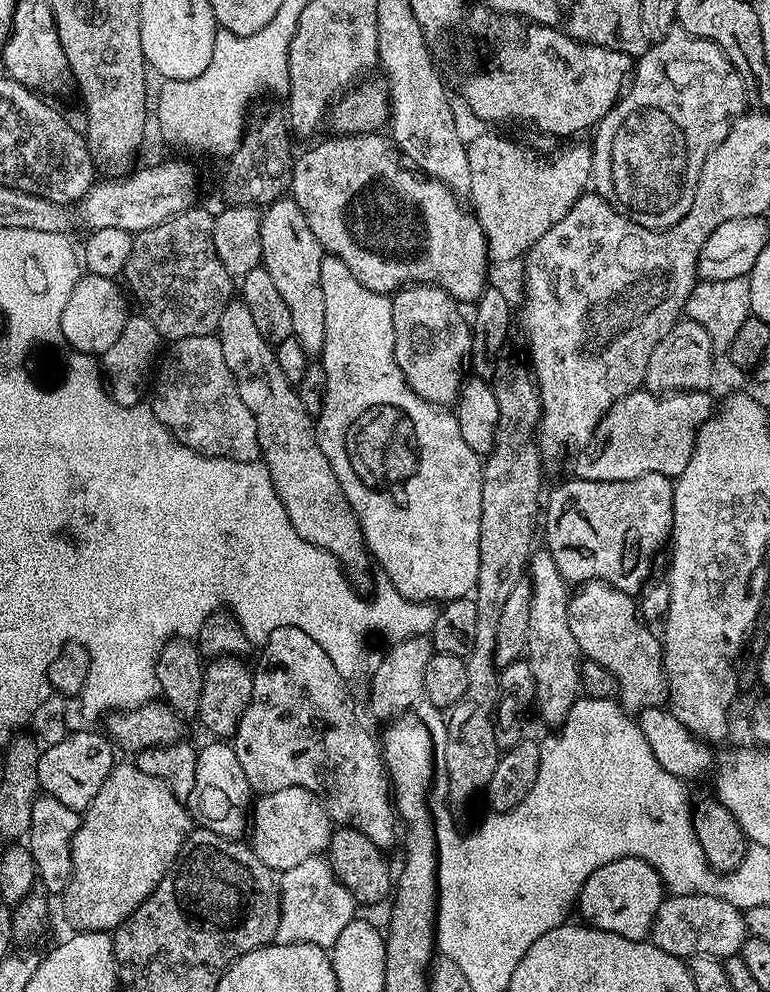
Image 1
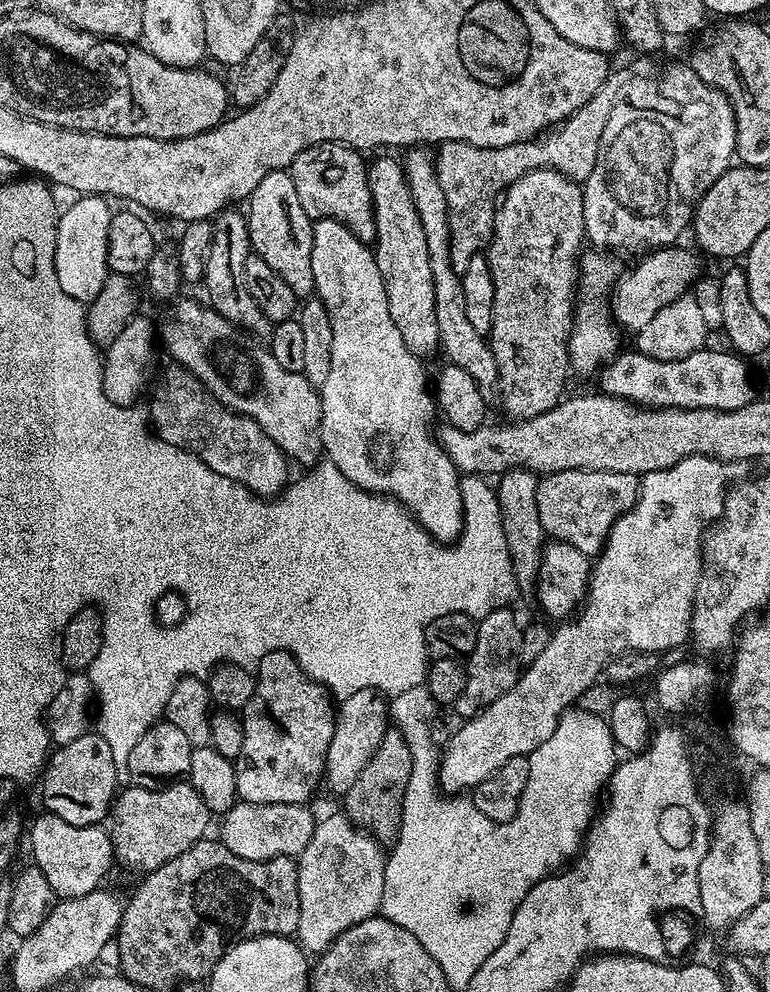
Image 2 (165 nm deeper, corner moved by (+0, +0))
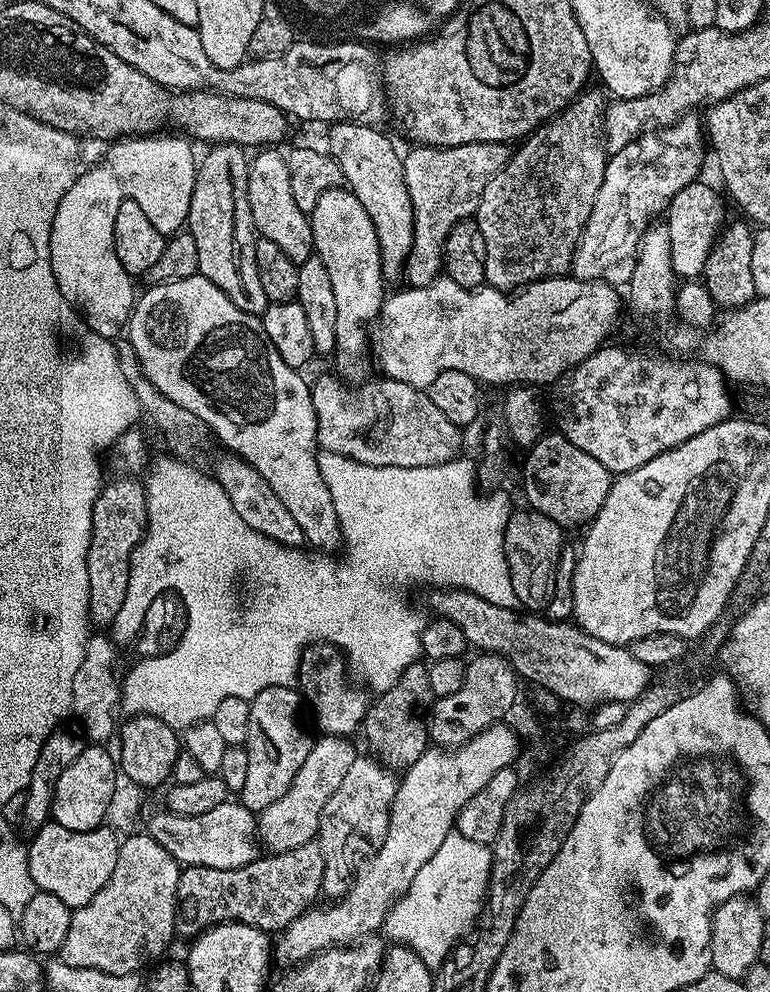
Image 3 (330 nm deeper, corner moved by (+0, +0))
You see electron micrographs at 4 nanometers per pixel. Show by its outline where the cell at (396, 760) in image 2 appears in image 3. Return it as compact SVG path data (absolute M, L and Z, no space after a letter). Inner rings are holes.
M417 662L408 666L396 684L379 693L374 700L370 708L365 709L361 729L364 728L373 757L385 767L402 772L413 765L428 750L430 744L425 716L434 697L430 690L427 665Z

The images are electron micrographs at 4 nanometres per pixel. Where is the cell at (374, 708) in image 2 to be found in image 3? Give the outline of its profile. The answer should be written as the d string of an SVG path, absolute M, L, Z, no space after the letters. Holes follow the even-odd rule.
M324 734L312 745L310 754L306 754L306 762L298 766L298 774L294 774L294 782L290 782L290 790L278 798L278 802L270 802L266 810L258 814L254 828L258 833L261 845L265 844L269 853L289 852L311 844L317 839L320 831L320 815L330 802L330 794L338 790L342 778L346 778L346 770L358 759L358 752L348 738L337 738L332 734Z

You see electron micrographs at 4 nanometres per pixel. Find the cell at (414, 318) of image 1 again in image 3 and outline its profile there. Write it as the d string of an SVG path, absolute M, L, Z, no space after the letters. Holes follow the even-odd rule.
M336 122L329 128L332 129L328 132L326 151L338 162L348 191L362 202L366 214L370 214L370 222L374 222L385 277L399 281L414 242L414 210L410 206L410 190L406 190L402 152L392 145L386 133L370 124Z

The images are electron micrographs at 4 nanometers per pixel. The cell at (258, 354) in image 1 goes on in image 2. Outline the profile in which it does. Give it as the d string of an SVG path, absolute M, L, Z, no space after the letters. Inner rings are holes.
M225 210L215 217L212 225L212 245L208 259L202 265L202 285L208 291L207 303L222 318L232 320L245 332L257 337L267 338L272 334L273 321L258 310L258 302L246 290L246 277L244 266L246 258L250 255L248 243L248 222L243 211Z

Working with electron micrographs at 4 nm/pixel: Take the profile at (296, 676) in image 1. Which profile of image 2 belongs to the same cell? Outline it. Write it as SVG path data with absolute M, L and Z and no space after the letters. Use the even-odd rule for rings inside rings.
M271 652L266 654L266 658L262 658L254 669L256 677L256 689L254 690L254 698L250 698L250 702L242 709L242 719L244 722L244 737L242 738L242 754L234 763L236 765L236 795L245 804L303 804L309 803L308 799L312 796L312 791L316 788L316 783L321 783L324 774L324 759L330 750L330 740L334 738L334 726L336 725L337 709L334 707L333 697L327 688L318 681L312 680L311 677L304 672L299 662L291 655L291 653Z

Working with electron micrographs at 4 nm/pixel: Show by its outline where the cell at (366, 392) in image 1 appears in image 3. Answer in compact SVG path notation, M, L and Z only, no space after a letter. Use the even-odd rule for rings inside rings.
M344 186L326 190L322 198L318 198L310 219L312 246L326 266L338 310L334 360L340 368L360 368L364 355L367 357L370 352L370 325L379 316L386 299L386 277L374 222L370 222L370 214L366 214L362 202Z

